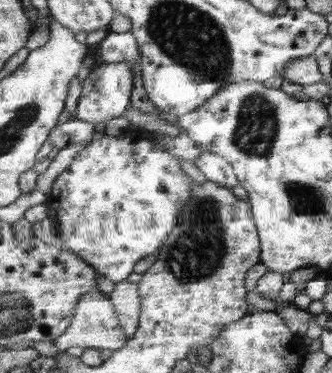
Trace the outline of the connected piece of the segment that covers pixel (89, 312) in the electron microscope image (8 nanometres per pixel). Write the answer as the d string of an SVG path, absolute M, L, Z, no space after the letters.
M94 287L82 295L68 330L60 338L56 339L54 344L59 352L63 352L66 348L72 348L72 346L116 352L125 347L128 341L129 338L122 328L112 296L104 294L97 287Z

